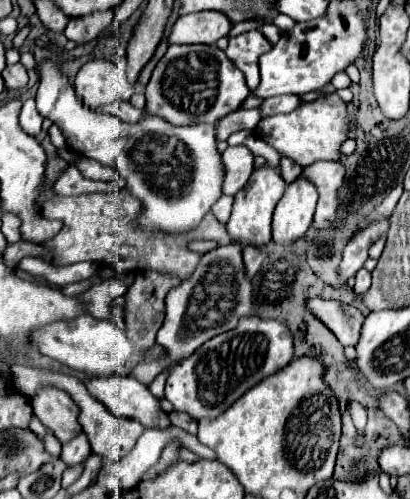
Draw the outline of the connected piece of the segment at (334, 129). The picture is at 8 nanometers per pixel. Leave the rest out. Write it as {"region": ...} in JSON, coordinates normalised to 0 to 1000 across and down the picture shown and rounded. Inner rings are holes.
{"region":[[[800,186],[722,214],[712,226],[639,238],[634,259],[639,283],[663,291],[678,307],[717,319],[737,335],[751,335],[771,323],[829,323],[829,291],[849,279],[844,206],[820,186]]]}

